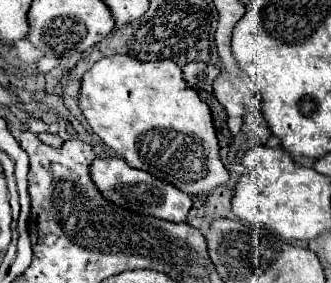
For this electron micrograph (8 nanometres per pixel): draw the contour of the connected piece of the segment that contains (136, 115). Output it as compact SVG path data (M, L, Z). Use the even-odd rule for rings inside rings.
M115 54L85 72L79 106L91 130L129 166L181 188L189 196L207 196L229 180L219 156L219 138L209 106L185 84L181 68L171 60L135 62Z

